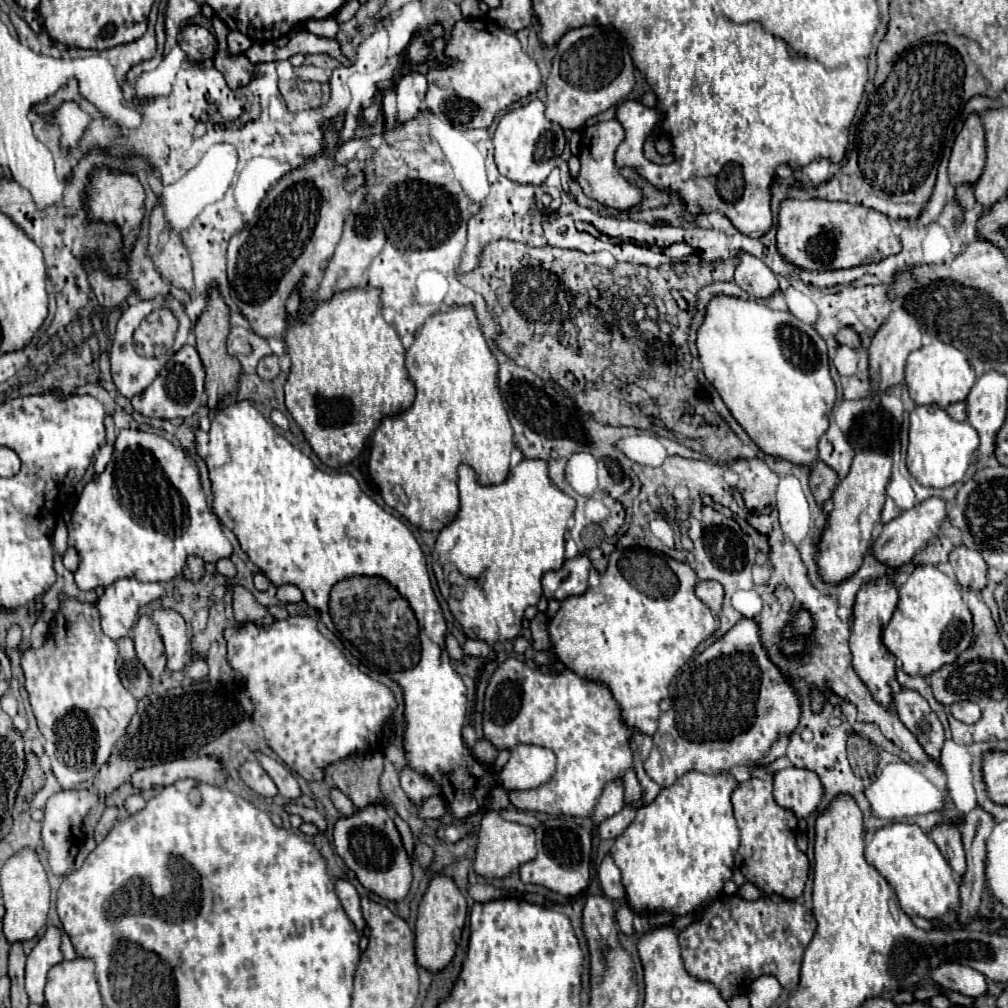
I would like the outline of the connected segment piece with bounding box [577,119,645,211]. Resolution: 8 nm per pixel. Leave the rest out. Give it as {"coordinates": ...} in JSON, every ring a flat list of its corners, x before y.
{"coordinates":[[617,119,611,121,601,121,593,127,585,127,581,131,581,147,579,147,579,161,581,161,581,171,577,175,579,185,583,187,583,193,597,203,617,209,617,211,629,211,635,209,643,203,643,191,635,183,627,181,623,175,619,175,619,169,615,165,615,149,625,137,624,129]]}

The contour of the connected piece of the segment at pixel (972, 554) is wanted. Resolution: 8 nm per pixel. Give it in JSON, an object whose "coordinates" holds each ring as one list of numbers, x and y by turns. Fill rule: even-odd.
{"coordinates":[[959,545,951,551,949,563,953,565,957,583,961,587,967,587,967,589,973,589,973,591,981,591,985,587,985,583,987,583,987,565,985,565,981,553,973,551,965,545]]}

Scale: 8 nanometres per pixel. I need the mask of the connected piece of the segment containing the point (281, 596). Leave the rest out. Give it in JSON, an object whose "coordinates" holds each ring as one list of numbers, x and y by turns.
{"coordinates":[[283,585,277,589,277,599,281,603,299,603,303,599,303,593,295,585]]}

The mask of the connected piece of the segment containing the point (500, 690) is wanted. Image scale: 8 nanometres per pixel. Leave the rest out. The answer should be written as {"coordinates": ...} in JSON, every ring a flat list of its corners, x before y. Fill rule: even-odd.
{"coordinates":[[551,654,551,657,552,661,550,668,554,668,553,670,558,674,557,677,553,677,553,675,545,675,545,673,541,673,541,671,533,671,533,669,529,669,525,663,521,663,519,659,509,657,507,661,503,661,503,663,495,669,495,673,493,673,491,679,489,679,487,691,485,691,485,703,483,703,483,737,485,737,489,743,493,743,493,747,495,747,497,751,513,749,513,747,519,745,519,743,529,743,529,745,539,745,539,747,551,749,551,751,555,753,555,757,557,757,557,769,555,769,553,777,551,777,545,785,539,785,537,789,527,789,527,791,507,791,509,801,511,801,517,809,521,809,521,811,537,811,537,813,547,813,547,815,567,815,567,817,573,817,573,815,577,815,577,817,585,817,585,815,589,815,589,813,593,811,593,807,595,807,595,803,597,803,597,799,599,799,599,795,601,795,605,783,607,783,609,779,613,779,613,777,621,777,621,779,623,779,623,783,625,783,625,803,627,803,627,805,633,803,633,801,637,801,637,799,641,799,641,785,639,785,639,781,637,781,637,777,635,777,635,771,633,771,633,757,631,757,631,749,629,749,629,737,633,735,633,729,627,729,627,727,623,727,623,725,619,723,619,715,621,715,621,711,619,711,617,703,613,701,609,689,605,689,605,685,589,683,589,681,581,679,581,677,575,675,573,671,565,669,563,664,560,661,557,661,553,654]]}

